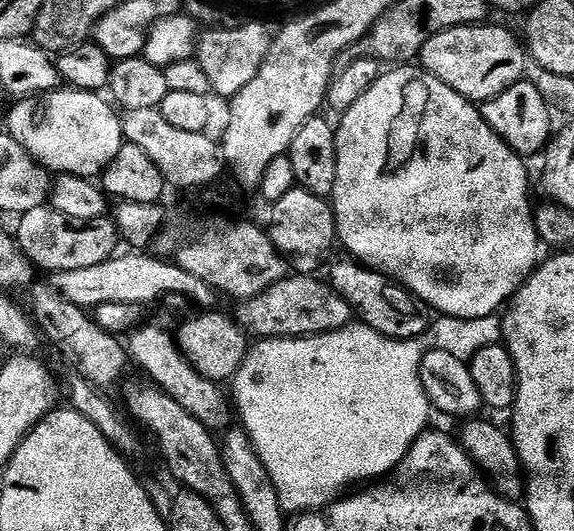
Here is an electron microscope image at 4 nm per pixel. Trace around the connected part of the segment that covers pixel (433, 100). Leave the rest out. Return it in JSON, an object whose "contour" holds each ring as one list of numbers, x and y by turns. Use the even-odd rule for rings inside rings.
{"contour":[[403,64,388,70,391,70,388,74,387,71,380,73,373,88,369,88,369,92,365,92,365,96,361,96,361,100,357,100,357,104,353,104,353,108,345,111,337,122,337,184,333,195,333,209,338,241,348,250,344,251,354,261,363,263,370,270,376,270,386,278,392,278,440,315,464,318,467,322,498,315,514,298,523,283,535,273,540,261,541,243,535,230,533,201,531,202,530,196,527,195,527,170,523,167,524,159,510,150,495,135,493,128,489,128,489,124,483,118,482,109,465,96,453,92,449,84,441,84,441,80,437,80,415,64]]}

